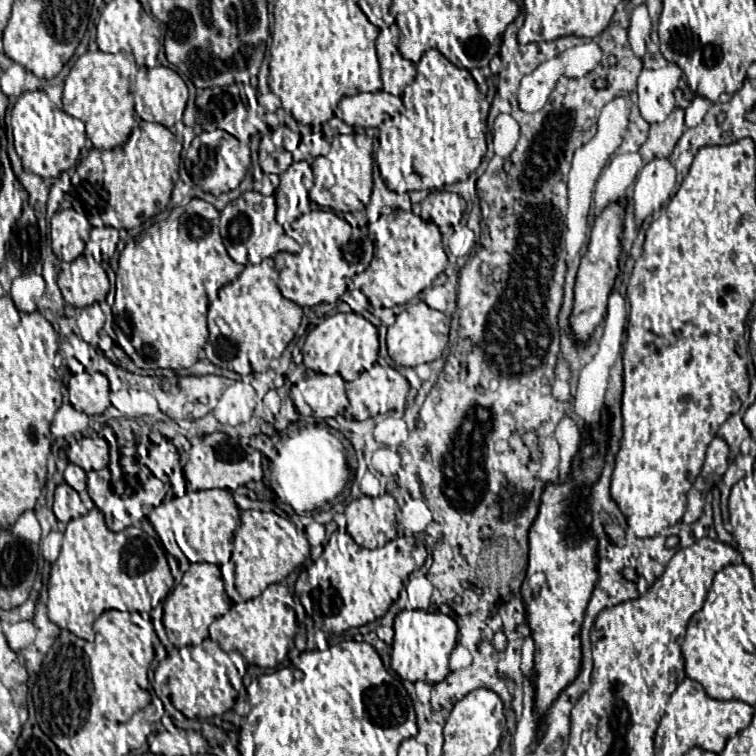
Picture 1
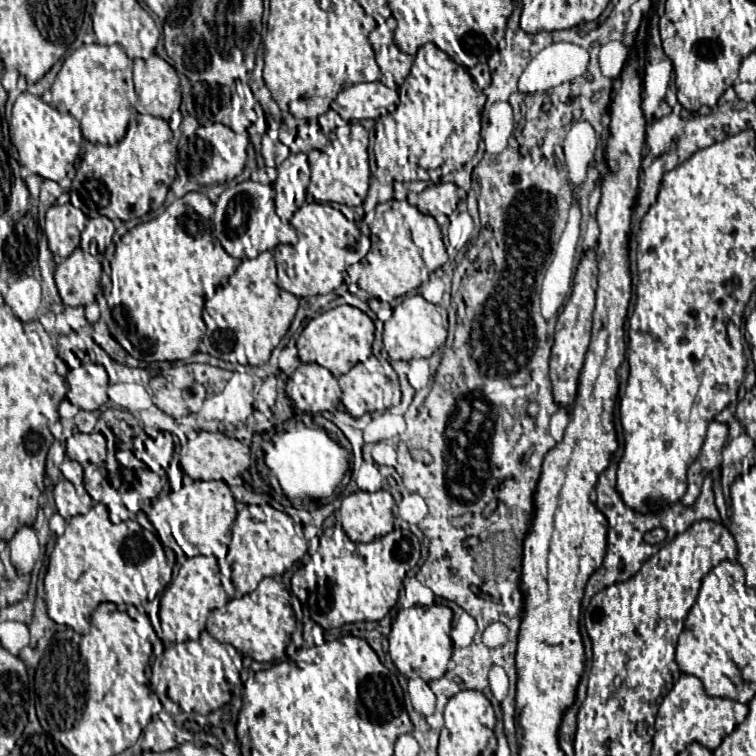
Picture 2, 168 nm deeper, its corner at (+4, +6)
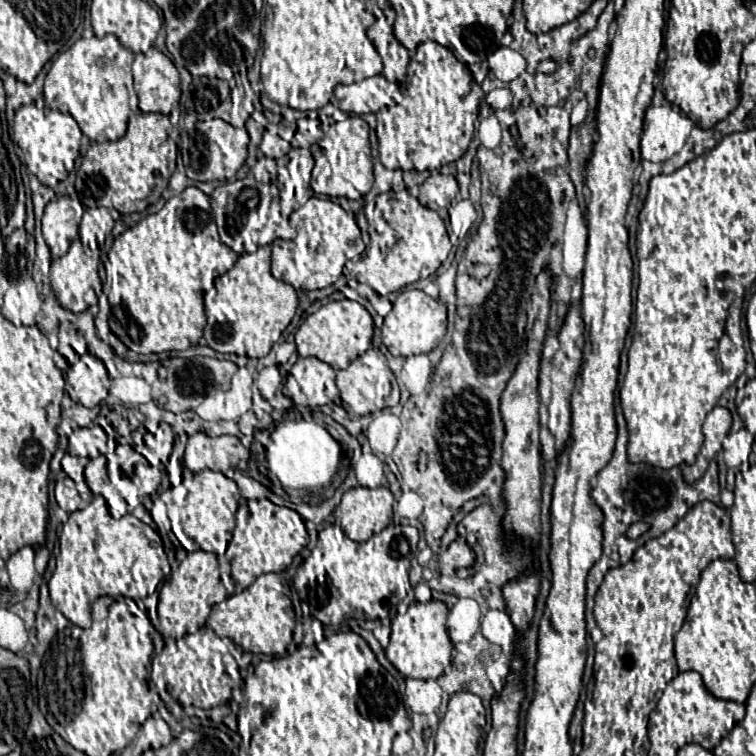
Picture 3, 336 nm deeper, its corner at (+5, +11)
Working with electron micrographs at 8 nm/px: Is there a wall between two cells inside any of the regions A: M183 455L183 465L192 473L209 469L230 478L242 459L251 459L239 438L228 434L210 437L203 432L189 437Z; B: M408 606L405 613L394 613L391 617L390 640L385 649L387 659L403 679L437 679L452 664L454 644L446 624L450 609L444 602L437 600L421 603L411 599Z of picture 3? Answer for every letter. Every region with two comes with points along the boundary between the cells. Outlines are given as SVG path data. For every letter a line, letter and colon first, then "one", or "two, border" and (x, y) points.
A: one
B: one

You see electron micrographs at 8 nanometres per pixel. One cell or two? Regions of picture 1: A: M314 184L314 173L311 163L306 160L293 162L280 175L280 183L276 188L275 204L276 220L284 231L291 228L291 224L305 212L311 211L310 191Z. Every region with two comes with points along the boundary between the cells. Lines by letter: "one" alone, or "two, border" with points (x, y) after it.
A: one

